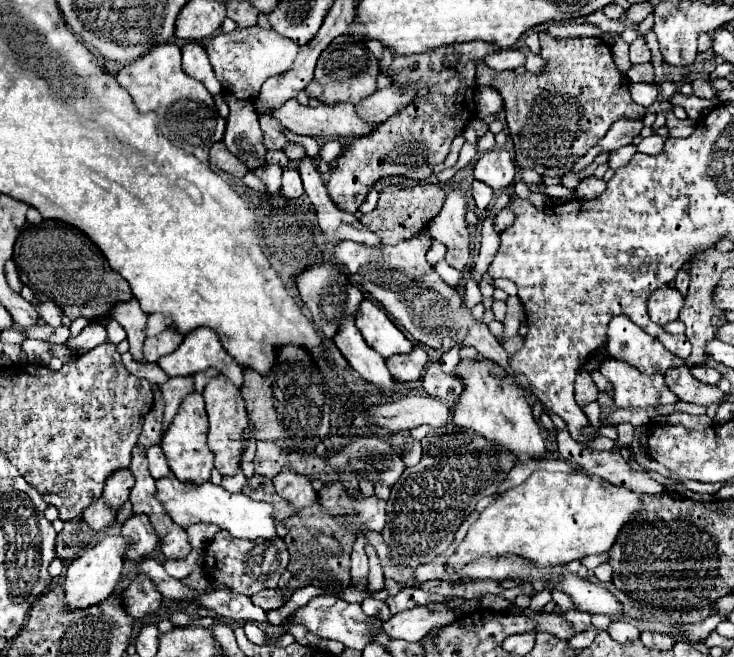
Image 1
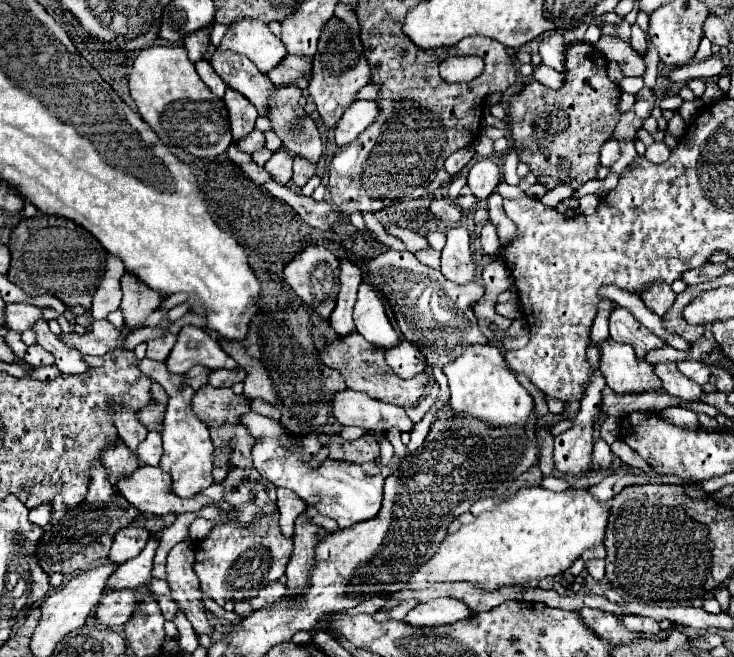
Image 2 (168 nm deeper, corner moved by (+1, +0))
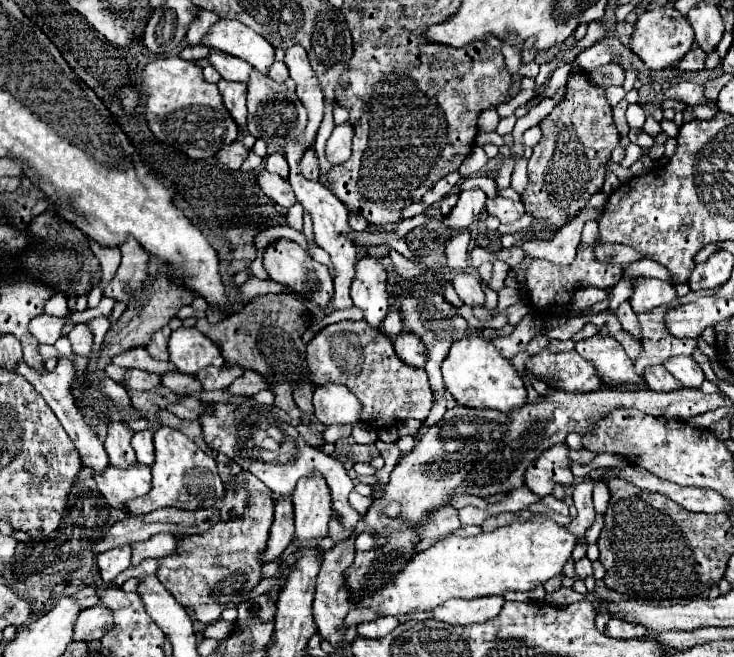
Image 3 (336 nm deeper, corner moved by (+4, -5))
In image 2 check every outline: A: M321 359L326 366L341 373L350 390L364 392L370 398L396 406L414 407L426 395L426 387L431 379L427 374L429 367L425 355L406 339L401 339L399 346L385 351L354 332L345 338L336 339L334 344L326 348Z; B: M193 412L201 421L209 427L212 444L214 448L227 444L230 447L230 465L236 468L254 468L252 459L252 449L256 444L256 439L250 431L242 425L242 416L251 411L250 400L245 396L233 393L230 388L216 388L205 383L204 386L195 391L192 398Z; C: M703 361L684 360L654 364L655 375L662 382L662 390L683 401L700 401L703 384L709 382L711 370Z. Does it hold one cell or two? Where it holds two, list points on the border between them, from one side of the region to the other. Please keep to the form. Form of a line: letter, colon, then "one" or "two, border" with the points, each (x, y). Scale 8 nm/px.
A: two, border (386, 351), (384, 353), (386, 364), (400, 377), (409, 378), (420, 372), (426, 373)
B: two, border (241, 425), (224, 424), (209, 427)
C: two, border (677, 363), (676, 366), (685, 375), (701, 386)

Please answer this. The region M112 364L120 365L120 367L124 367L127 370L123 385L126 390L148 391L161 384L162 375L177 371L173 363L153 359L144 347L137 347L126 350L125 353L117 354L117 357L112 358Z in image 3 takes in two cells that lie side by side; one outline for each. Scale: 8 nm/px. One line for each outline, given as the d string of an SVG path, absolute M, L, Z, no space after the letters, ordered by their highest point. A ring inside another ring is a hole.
M137 347L126 350L125 353L117 354L117 357L112 358L112 364L120 365L120 367L124 367L126 370L131 368L141 369L141 371L161 376L165 373L177 371L173 363L153 359L144 347Z
M131 368L125 373L123 386L126 390L148 391L159 384L161 384L161 375Z

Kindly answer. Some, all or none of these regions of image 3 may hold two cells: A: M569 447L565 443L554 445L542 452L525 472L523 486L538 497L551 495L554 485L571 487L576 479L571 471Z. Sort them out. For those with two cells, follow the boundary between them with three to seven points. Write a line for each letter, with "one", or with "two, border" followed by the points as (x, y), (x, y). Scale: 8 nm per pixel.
A: one

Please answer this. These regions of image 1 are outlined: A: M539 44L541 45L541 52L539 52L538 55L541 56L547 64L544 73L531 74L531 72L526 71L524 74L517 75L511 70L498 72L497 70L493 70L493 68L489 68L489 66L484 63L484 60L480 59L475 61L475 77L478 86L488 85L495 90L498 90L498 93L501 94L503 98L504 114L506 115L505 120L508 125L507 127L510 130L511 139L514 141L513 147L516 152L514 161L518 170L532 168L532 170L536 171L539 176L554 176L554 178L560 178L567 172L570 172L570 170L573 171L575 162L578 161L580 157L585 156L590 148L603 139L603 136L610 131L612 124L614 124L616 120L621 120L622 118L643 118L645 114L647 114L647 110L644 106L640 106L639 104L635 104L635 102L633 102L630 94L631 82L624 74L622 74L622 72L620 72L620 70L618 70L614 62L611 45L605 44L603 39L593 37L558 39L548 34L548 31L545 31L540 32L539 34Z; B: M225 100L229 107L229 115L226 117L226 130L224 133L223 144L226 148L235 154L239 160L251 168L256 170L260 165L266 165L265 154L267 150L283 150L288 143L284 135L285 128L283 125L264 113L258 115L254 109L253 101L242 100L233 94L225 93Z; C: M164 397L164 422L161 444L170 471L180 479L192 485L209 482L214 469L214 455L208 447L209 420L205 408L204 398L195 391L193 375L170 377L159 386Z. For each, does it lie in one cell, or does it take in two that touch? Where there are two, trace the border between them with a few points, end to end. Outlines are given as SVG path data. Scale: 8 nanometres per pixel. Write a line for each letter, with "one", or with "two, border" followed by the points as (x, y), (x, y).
A: one
B: two, border (259, 115), (258, 124), (263, 135), (262, 142), (267, 149)
C: two, border (194, 391), (192, 390), (180, 402), (175, 416), (162, 432)

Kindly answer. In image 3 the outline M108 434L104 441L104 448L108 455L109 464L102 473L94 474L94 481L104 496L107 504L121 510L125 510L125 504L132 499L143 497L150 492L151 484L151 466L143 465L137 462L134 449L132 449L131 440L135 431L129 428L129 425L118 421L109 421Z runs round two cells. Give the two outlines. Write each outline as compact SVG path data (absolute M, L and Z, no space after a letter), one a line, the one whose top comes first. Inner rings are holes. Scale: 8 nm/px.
M109 421L108 434L104 441L104 448L108 455L109 464L117 468L131 467L137 462L131 440L135 431L129 425L118 421Z
M139 462L127 468L108 464L104 472L94 474L94 481L107 504L121 510L125 510L128 501L147 495L151 480L151 466Z

